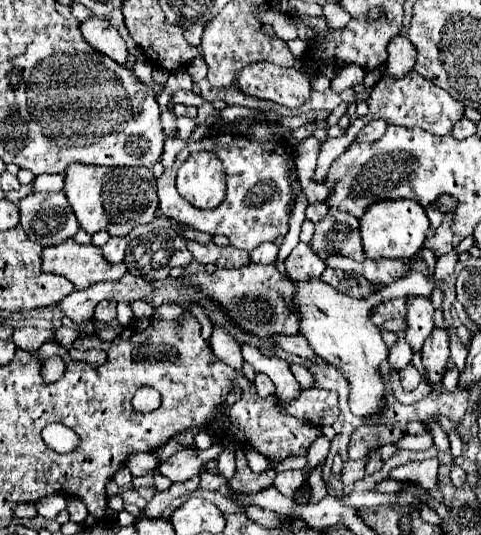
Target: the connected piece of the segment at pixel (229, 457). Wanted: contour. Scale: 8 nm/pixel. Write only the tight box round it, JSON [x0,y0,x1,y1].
[217,447,235,479]

